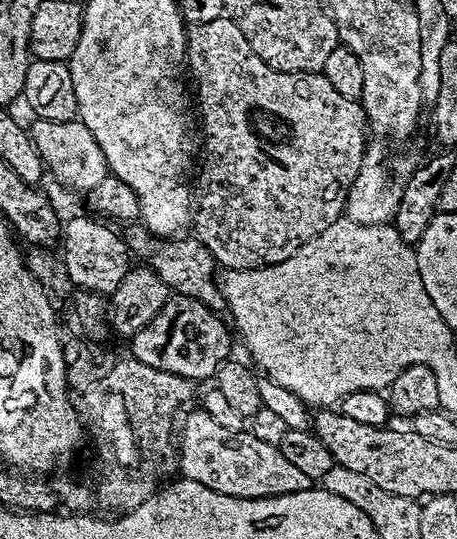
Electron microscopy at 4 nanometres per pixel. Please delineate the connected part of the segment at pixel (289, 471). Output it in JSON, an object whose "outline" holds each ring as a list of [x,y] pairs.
{"outline":[[[194,409],[183,420],[182,439],[176,442],[177,469],[182,478],[237,498],[267,498],[311,489],[311,478],[299,472],[277,446],[256,440],[245,429],[230,430],[234,428],[208,416],[206,410]]]}

